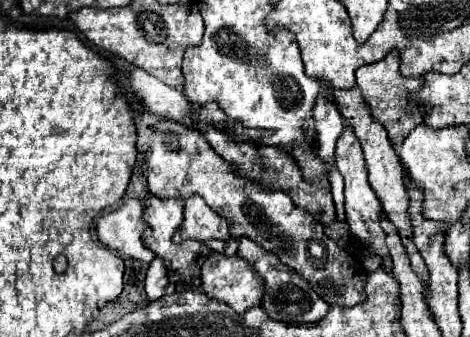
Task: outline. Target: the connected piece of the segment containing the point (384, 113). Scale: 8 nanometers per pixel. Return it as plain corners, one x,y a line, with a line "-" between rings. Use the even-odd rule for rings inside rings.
392,49
392,53
388,53
388,57
382,61
360,67
356,71
356,81
364,99
372,107
374,119
386,127
392,145
400,145
416,125
424,123
424,113
420,113
420,109
408,101
408,93
416,93
416,89
420,89
420,77
404,77
400,73
400,55
396,49

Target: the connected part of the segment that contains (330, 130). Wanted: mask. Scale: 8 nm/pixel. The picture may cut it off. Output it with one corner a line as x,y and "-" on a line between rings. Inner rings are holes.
318,95
316,105
312,109
312,119
316,121
316,151
318,151
318,157
324,159
328,165
332,165
336,141
338,141
340,133
344,131
344,121
340,117
340,111
324,95

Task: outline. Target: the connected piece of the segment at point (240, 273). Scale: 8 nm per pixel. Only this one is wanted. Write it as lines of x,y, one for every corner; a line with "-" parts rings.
212,251
208,255
208,259
202,265
202,291
216,301
222,301
226,305
230,305
236,313
246,313
248,309
256,307
262,303
264,297
264,283
258,277
256,269
242,257
238,255
224,255
224,253
216,253

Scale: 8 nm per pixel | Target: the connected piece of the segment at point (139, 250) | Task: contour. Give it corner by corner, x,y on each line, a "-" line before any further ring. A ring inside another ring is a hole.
128,199
120,209
102,215
96,221
100,243
132,259
150,263
156,255
142,245
142,235
148,231
148,225
142,221
142,211
144,203
140,199

